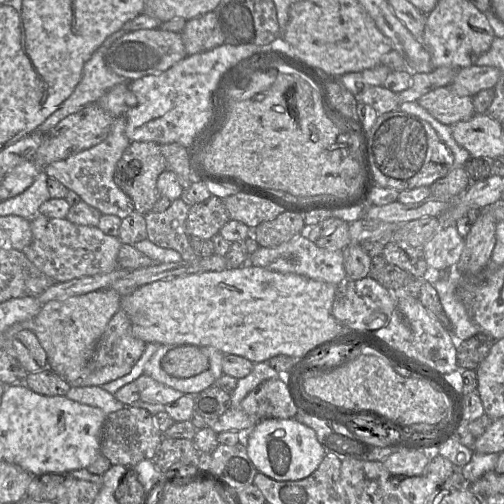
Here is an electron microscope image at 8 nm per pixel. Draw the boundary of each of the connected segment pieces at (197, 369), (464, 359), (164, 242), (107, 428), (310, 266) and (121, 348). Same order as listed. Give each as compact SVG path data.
M180 345L161 360L161 368L170 376L190 378L210 369L208 357L196 345Z
M478 333L472 337L457 341L456 360L460 370L476 370L487 357L495 340L486 333Z
M184 197L175 199L163 212L150 211L145 214L147 238L162 248L173 249L187 262L198 260L187 234L187 218L190 206Z
M142 408L120 409L105 415L100 431L100 454L112 465L134 468L141 461L153 458L162 439L163 433L150 412Z
M300 234L276 247L259 247L257 251L250 255L247 265L258 266L277 272L296 273L335 285L340 285L347 279L343 263L343 251L320 248L309 240L305 234Z
M119 309L107 324L90 361L83 369L82 375L76 380L68 381L68 384L71 387L102 386L123 377L132 370L144 353L146 344L134 336L128 315L122 309Z

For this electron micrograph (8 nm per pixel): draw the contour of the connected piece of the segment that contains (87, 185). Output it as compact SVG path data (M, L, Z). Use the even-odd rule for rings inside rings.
M125 115L114 118L111 129L103 141L64 160L53 162L45 166L43 171L48 177L61 182L68 190L77 193L85 203L98 209L102 214L125 218L135 211L134 204L114 180L116 164L130 143L125 128Z

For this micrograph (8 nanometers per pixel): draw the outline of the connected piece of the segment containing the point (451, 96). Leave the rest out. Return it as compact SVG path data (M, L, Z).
M450 84L426 93L416 102L442 124L453 126L475 115L472 97L459 95Z

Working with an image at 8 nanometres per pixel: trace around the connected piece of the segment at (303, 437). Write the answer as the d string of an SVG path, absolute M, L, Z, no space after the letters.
M294 418L260 420L243 439L247 454L258 472L277 480L301 480L311 475L326 453L316 432Z

